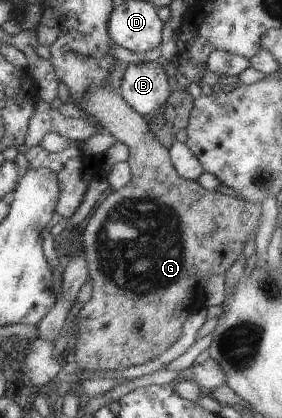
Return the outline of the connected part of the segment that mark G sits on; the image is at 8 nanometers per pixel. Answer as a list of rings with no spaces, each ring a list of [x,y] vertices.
[[[94,89],[88,91],[83,95],[83,98],[74,103],[78,108],[96,118],[102,125],[104,130],[107,130],[115,136],[118,141],[123,142],[129,148],[129,158],[127,162],[130,165],[132,178],[130,182],[121,189],[112,191],[109,196],[104,198],[102,204],[98,204],[90,215],[88,226],[82,234],[84,240],[84,252],[88,261],[89,273],[93,284],[93,296],[91,300],[80,308],[77,317],[77,333],[75,334],[75,344],[73,346],[71,359],[76,362],[76,368],[80,372],[87,372],[92,370],[126,370],[130,366],[144,364],[146,361],[151,361],[160,357],[163,352],[166,352],[177,340],[180,338],[182,326],[186,322],[186,318],[191,313],[203,308],[205,302],[205,290],[208,284],[208,279],[212,274],[224,275],[227,270],[240,258],[243,253],[244,244],[248,240],[255,240],[258,229],[260,228],[260,221],[262,218],[262,207],[256,203],[240,199],[230,195],[223,195],[218,191],[206,190],[203,186],[198,184],[198,181],[189,181],[183,179],[174,168],[170,160],[169,149],[167,149],[152,133],[147,122],[139,112],[136,112],[117,92],[106,89]]]

